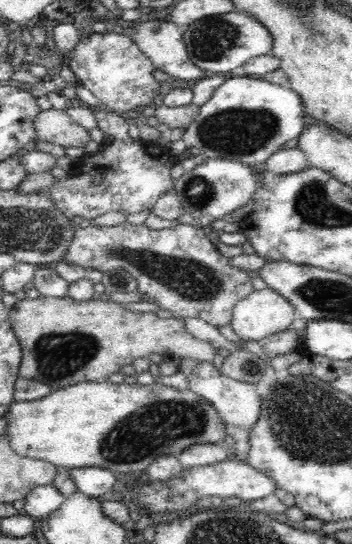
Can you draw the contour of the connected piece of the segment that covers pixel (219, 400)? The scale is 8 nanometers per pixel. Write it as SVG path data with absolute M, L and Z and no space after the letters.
M190 359L181 360L178 372L188 377L188 390L210 402L224 421L248 431L255 428L263 400L258 397L257 384L234 381L222 375L211 363L198 363Z

